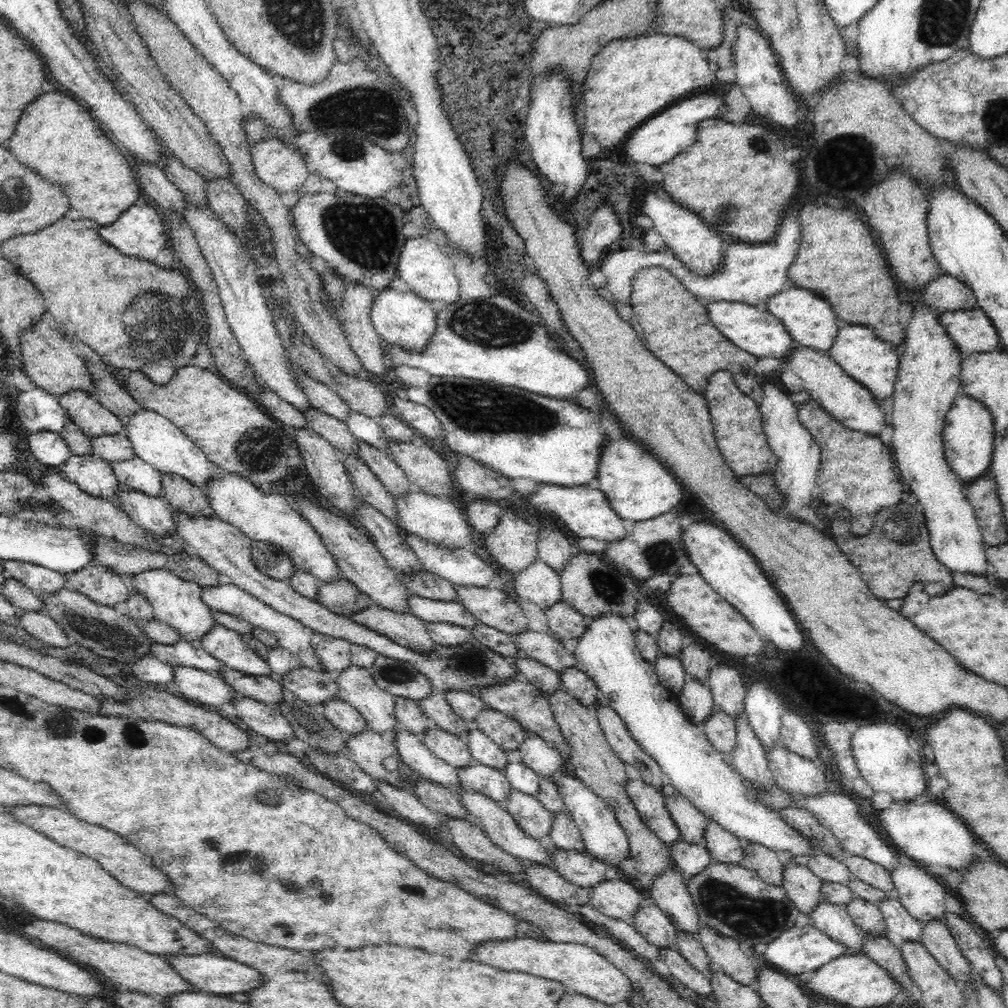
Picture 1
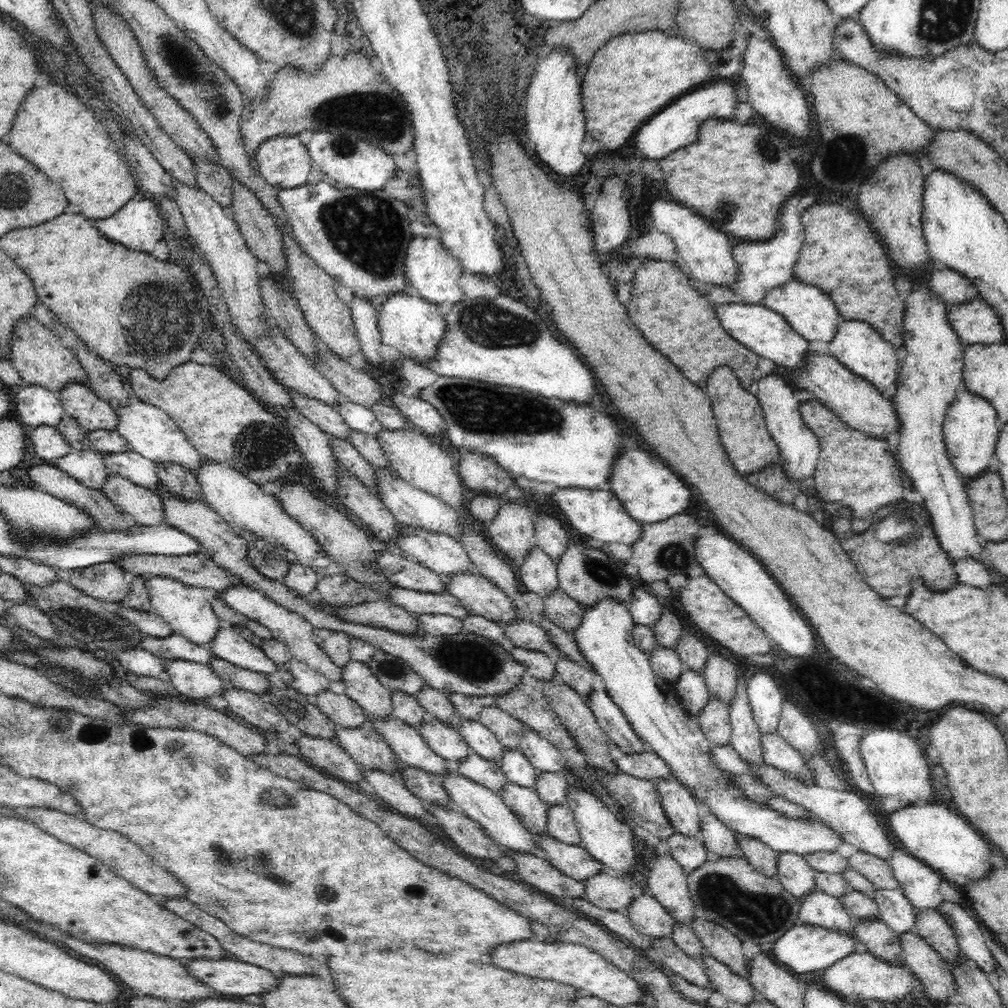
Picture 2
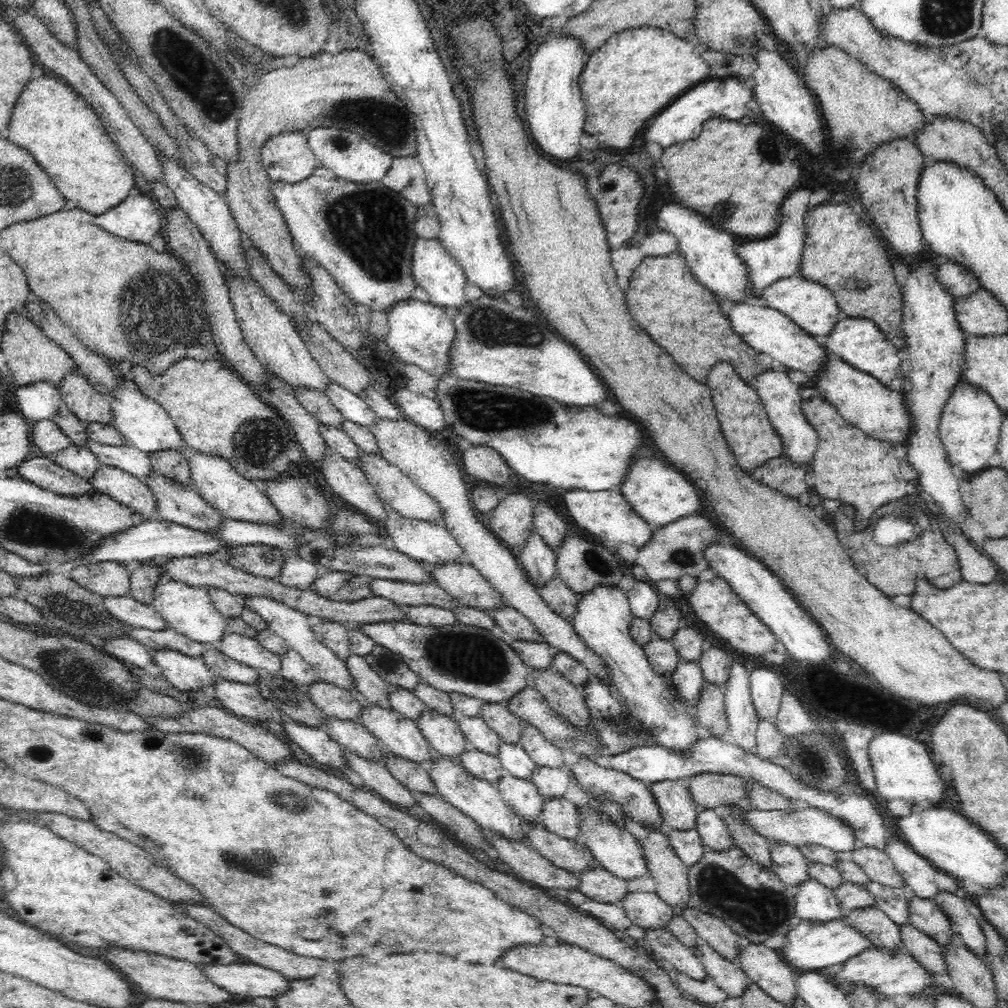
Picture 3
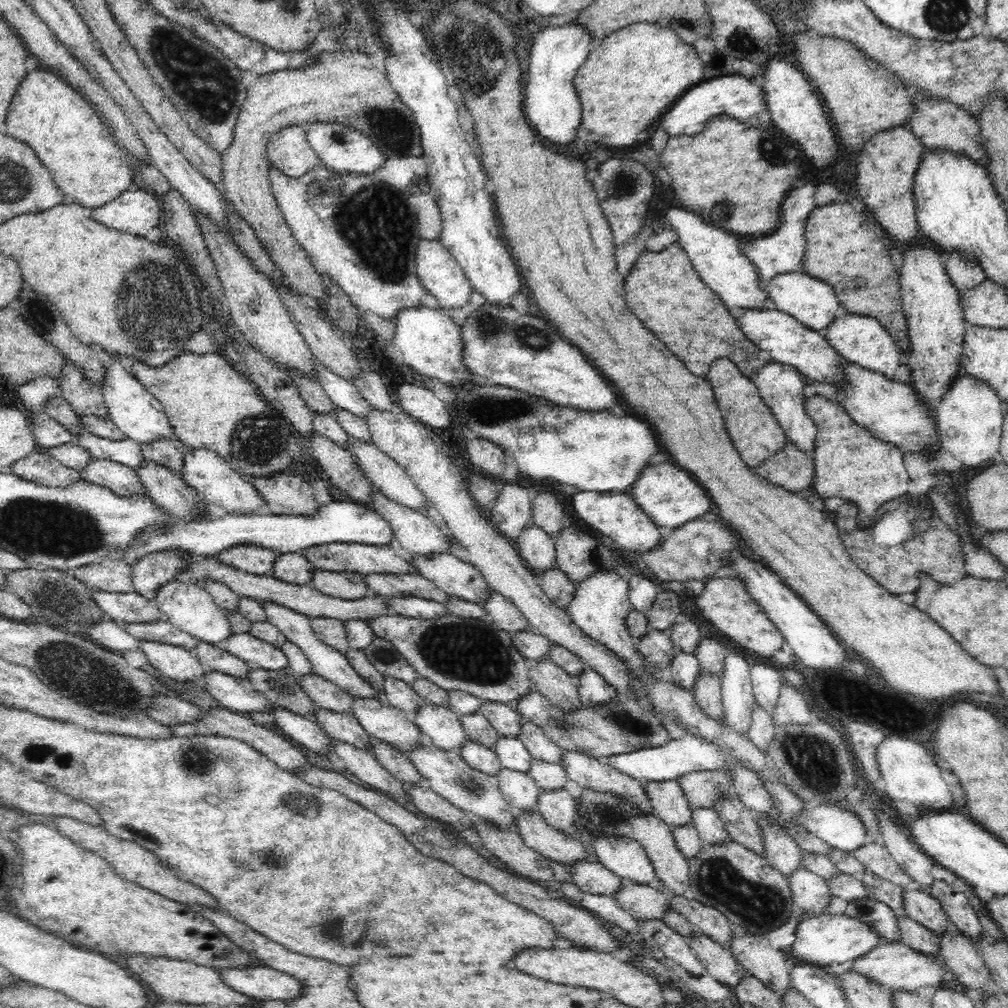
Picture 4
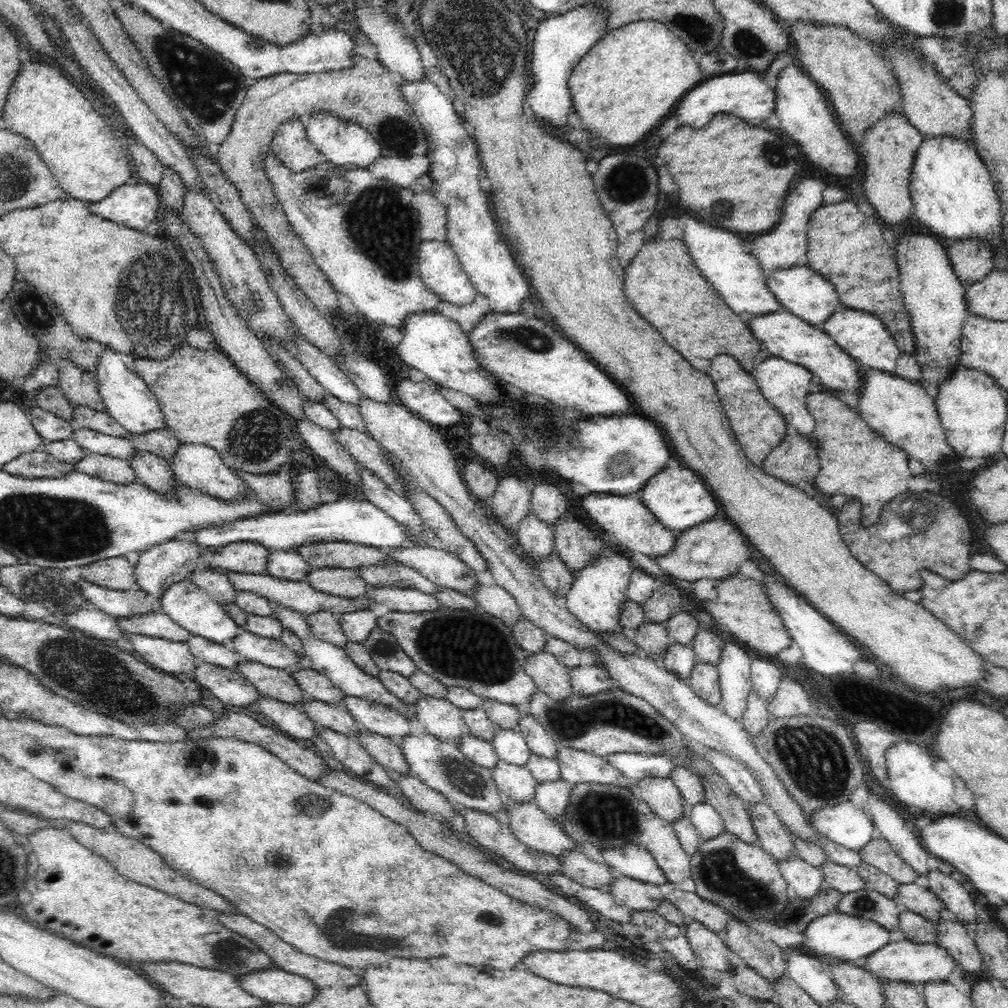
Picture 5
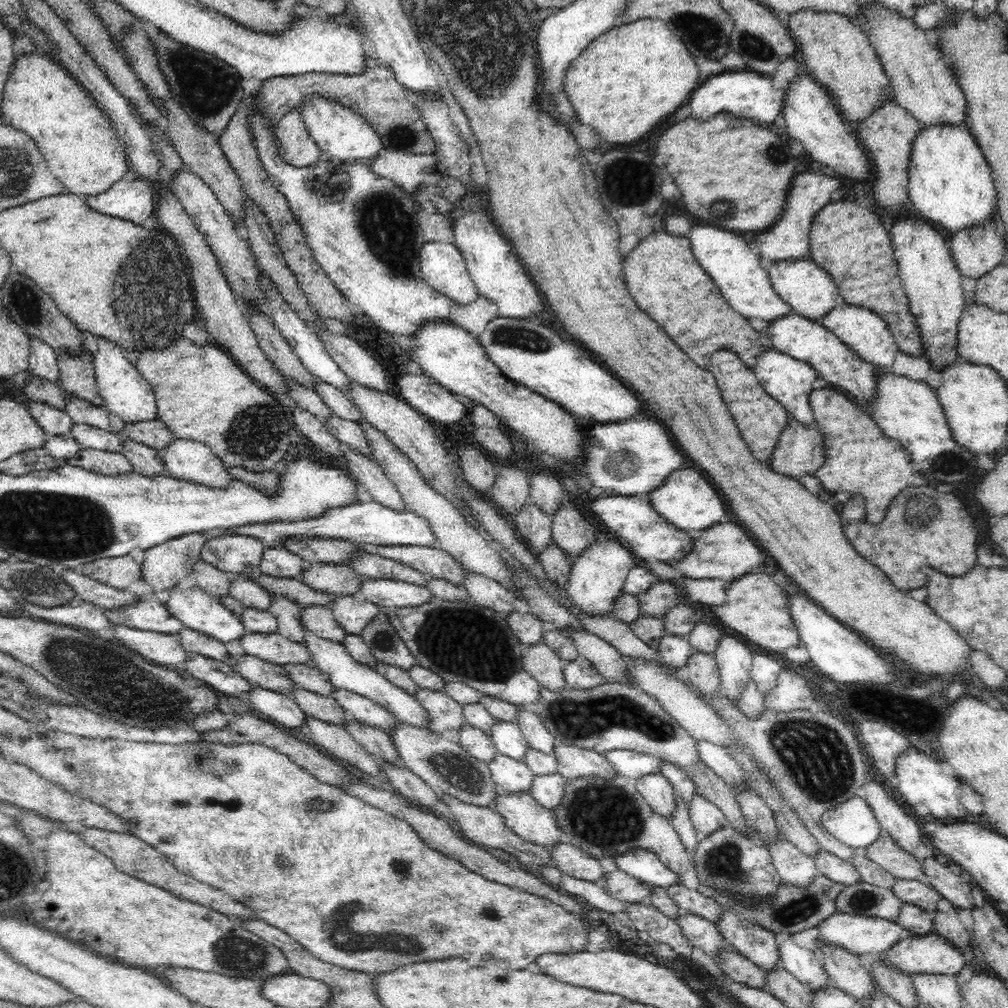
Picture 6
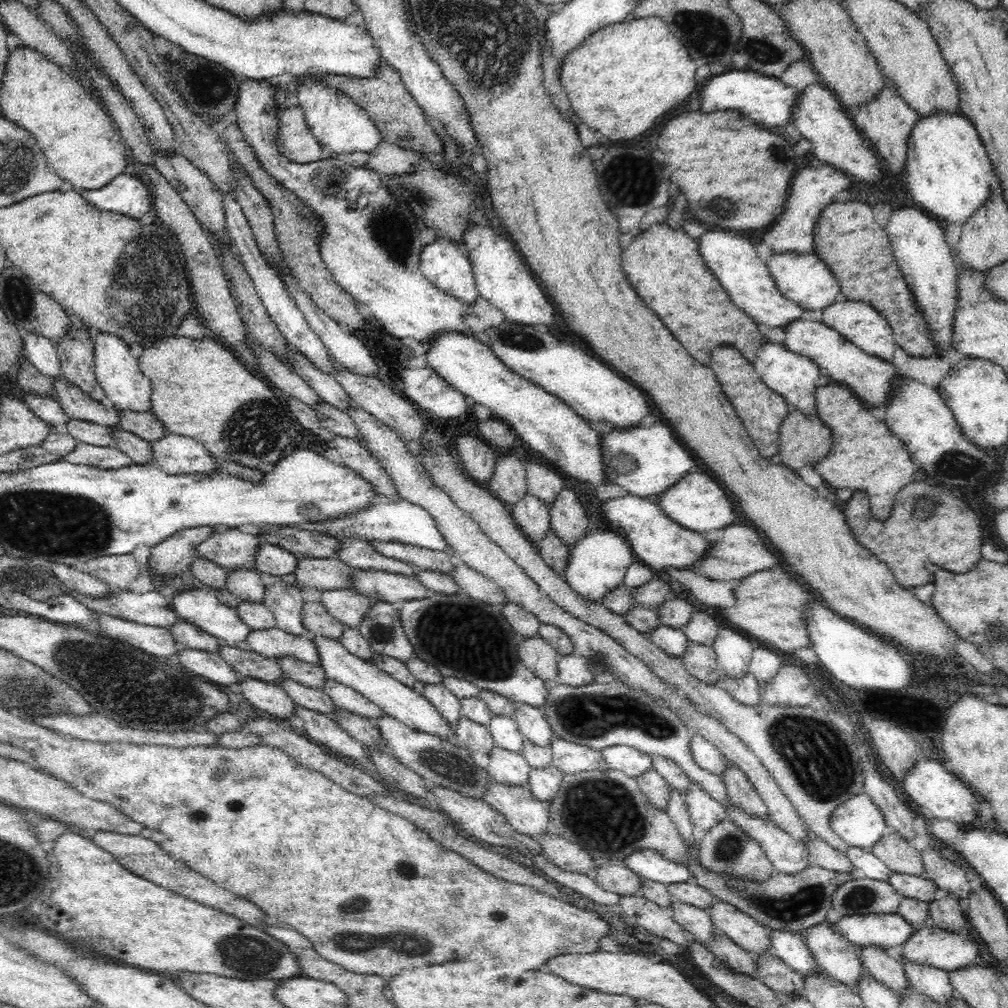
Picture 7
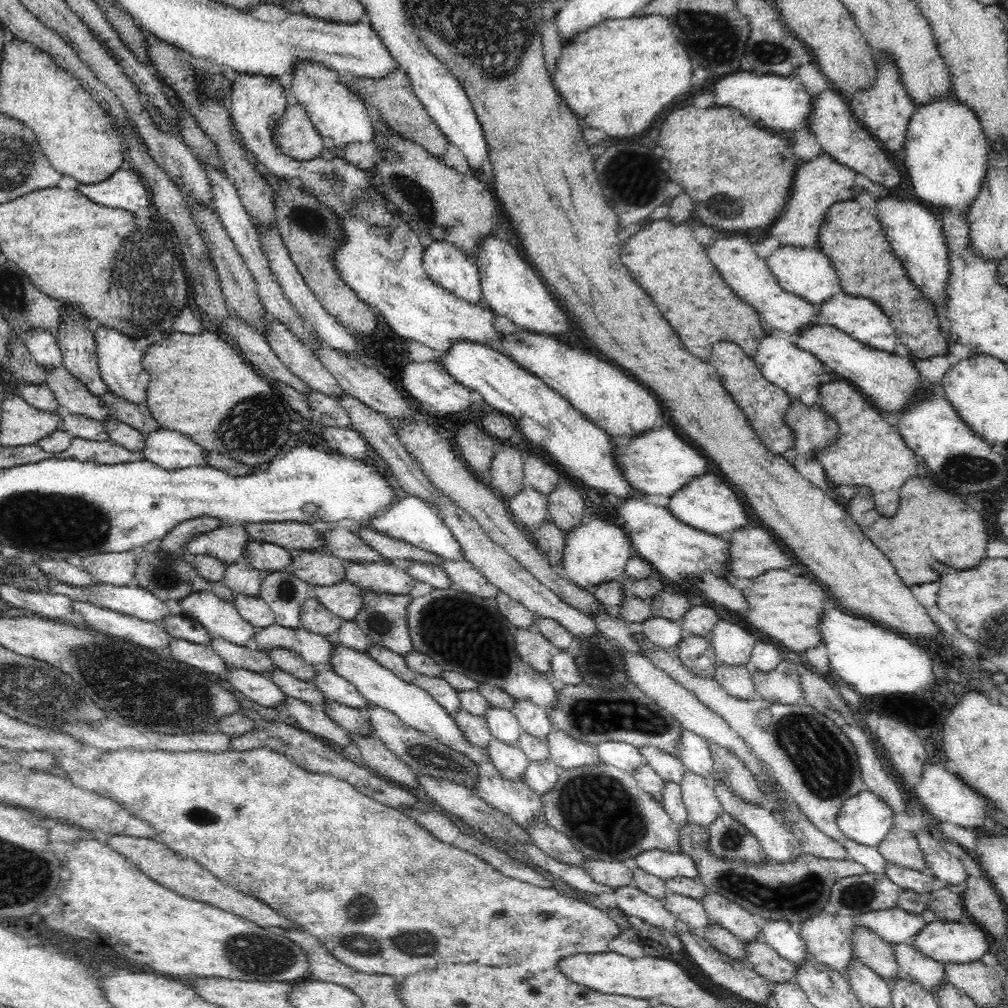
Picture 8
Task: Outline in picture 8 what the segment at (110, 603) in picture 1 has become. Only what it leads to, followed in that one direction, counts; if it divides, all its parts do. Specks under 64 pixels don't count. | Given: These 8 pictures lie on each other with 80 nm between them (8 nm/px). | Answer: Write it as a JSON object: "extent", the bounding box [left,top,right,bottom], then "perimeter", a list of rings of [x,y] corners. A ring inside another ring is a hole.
{"extent":[80,550,137,586],"perimeter":[[[134,550],[96,553],[82,558],[80,568],[101,584],[131,586],[134,583],[137,560]]]}

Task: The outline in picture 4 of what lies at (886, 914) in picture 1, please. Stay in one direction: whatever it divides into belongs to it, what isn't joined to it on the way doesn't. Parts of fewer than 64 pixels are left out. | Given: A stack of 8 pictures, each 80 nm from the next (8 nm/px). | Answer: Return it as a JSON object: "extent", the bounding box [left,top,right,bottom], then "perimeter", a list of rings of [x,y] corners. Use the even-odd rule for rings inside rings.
{"extent":[860,869,905,918],"perimeter":[[[865,869],[860,875],[860,880],[866,885],[868,891],[874,900],[883,902],[886,906],[890,907],[890,910],[900,918],[905,916],[904,901],[902,898],[902,892],[905,887],[892,884],[887,880],[882,880],[879,876],[872,874],[869,870]]]}

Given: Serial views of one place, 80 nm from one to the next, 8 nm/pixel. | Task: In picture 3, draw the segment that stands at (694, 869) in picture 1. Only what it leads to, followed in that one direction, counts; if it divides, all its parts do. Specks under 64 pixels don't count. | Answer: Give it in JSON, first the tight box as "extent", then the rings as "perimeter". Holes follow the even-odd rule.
{"extent":[664,827,706,868],"perimeter":[[[666,827],[664,832],[667,834],[669,845],[672,847],[675,855],[688,868],[690,868],[692,864],[696,864],[705,854],[706,850],[697,829],[674,830]]]}

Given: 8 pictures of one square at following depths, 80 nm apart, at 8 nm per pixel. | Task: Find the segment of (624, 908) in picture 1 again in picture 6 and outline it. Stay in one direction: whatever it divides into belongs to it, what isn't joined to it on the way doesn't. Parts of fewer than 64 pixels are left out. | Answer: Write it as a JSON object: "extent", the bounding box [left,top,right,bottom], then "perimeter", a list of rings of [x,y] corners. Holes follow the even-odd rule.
{"extent":[548,843,605,883],"perimeter":[[[572,843],[556,844],[548,847],[548,850],[551,864],[568,876],[594,883],[601,883],[604,878],[605,873],[600,861]]]}

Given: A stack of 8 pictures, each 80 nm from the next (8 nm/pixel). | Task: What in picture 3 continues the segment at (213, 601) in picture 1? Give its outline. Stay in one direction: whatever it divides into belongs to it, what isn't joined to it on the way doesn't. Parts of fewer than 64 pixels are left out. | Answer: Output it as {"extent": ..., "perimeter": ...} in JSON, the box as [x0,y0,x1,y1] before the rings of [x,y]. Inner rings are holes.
{"extent":[244,596,356,691],"perimeter":[[[244,596],[244,607],[255,612],[262,620],[267,622],[269,628],[276,636],[281,636],[285,643],[295,650],[310,666],[321,681],[334,684],[335,686],[350,691],[356,689],[356,683],[350,675],[350,669],[344,660],[340,660],[327,646],[316,640],[312,627],[322,620],[316,616],[308,616],[298,610],[285,606],[272,598],[264,596]]]}

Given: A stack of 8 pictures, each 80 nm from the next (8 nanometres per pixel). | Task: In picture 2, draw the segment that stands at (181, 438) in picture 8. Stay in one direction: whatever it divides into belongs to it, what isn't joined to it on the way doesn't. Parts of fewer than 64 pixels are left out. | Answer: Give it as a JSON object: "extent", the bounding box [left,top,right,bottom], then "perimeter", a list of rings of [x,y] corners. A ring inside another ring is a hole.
{"extent":[196,460,333,573],"perimeter":[[[204,460],[196,470],[196,478],[202,489],[202,500],[234,527],[256,536],[256,539],[272,539],[272,542],[284,551],[294,552],[294,563],[308,566],[316,573],[320,568],[326,568],[333,562],[321,548],[317,538],[284,511],[280,499],[276,499],[273,494],[265,494],[260,486],[252,483],[239,470],[227,463]]]}

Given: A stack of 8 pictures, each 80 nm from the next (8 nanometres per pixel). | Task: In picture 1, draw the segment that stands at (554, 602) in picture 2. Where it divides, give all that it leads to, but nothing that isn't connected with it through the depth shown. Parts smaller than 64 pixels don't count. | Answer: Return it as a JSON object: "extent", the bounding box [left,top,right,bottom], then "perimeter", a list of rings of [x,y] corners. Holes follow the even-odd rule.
{"extent":[546,600,589,641],"perimeter":[[[562,600],[546,611],[549,632],[559,641],[580,638],[588,630],[589,619]]]}

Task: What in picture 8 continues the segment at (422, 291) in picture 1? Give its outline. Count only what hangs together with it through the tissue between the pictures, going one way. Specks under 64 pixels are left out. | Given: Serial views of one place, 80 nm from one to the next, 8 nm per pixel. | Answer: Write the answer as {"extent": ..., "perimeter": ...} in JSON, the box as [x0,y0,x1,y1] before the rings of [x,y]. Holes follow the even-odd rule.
{"extent":[423,240,481,305],"perimeter":[[[433,240],[423,254],[423,268],[432,282],[473,305],[481,300],[481,284],[474,259],[452,243]]]}

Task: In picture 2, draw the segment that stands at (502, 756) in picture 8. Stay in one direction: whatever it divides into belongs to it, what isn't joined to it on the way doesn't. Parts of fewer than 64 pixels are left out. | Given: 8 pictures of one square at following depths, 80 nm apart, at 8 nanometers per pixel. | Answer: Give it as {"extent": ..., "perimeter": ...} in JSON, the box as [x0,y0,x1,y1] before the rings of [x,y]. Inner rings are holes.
{"extent":[500,780,548,834],"perimeter":[[[507,780],[500,790],[504,804],[520,818],[520,823],[532,834],[546,833],[548,806],[540,800],[536,790],[518,786]]]}

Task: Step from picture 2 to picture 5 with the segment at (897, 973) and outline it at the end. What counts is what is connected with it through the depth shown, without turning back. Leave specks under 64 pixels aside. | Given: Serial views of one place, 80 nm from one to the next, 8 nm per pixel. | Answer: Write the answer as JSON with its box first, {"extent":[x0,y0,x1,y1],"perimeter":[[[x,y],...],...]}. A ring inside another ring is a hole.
{"extent":[862,940,956,984],"perimeter":[[[900,940],[889,942],[886,946],[876,950],[874,954],[866,957],[866,962],[862,968],[874,975],[880,980],[891,980],[894,982],[907,982],[908,984],[916,984],[916,982],[940,982],[946,981],[948,976],[952,974],[952,970],[956,968],[955,960],[952,960],[949,952],[946,952],[936,942],[930,944],[916,944],[909,940]]]}

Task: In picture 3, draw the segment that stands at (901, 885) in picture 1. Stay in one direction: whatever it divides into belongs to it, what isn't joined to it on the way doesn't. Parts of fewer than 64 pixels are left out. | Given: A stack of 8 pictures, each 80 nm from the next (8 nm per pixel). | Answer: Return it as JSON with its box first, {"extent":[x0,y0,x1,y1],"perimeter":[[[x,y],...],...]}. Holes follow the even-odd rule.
{"extent":[885,834,938,900],"perimeter":[[[889,834],[885,853],[892,859],[905,885],[912,889],[913,896],[934,900],[938,894],[934,876],[938,871],[928,859],[916,854],[900,835]]]}

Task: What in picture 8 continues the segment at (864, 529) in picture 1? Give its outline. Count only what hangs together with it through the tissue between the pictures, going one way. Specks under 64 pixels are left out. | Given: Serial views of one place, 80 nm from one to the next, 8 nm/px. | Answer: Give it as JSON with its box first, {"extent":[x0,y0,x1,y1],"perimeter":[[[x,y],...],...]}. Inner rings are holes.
{"extent":[816,379,917,518],"perimeter":[[[833,379],[820,387],[819,405],[837,422],[839,429],[834,442],[816,454],[827,480],[838,487],[859,486],[872,491],[876,512],[891,518],[899,505],[902,484],[916,474],[917,456],[907,447],[898,429],[880,417],[878,409],[859,389],[844,380]]]}

